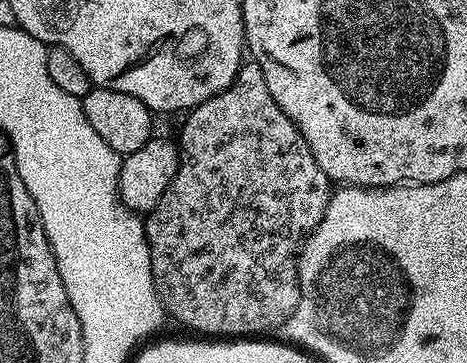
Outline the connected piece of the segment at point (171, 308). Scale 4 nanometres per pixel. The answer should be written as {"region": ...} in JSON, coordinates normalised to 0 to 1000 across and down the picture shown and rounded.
{"region":[[[550,176],[514,179],[499,229],[490,229],[482,251],[439,273],[439,284],[407,303],[398,322],[400,336],[394,339],[383,377],[379,375],[388,424],[379,482],[370,482],[370,504],[353,515],[353,537],[345,537],[336,570],[328,570],[328,581],[310,598],[328,780],[340,815],[340,832],[349,837],[351,865],[364,882],[368,873],[370,882],[385,884],[400,906],[420,906],[426,915],[420,920],[458,923],[469,934],[520,934],[531,923],[570,920],[563,917],[570,906],[595,909],[623,871],[623,860],[640,846],[645,826],[645,777],[636,727],[640,689],[657,645],[668,642],[687,614],[713,529],[713,504],[696,482],[696,471],[679,460],[679,438],[670,438],[670,416],[662,416],[662,394],[653,394],[645,361],[619,328],[619,317],[610,317],[610,306],[593,295],[585,262],[576,262],[567,207]]]}

